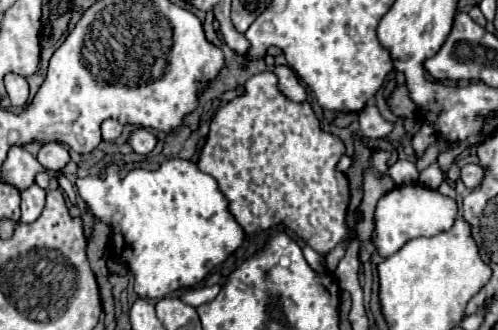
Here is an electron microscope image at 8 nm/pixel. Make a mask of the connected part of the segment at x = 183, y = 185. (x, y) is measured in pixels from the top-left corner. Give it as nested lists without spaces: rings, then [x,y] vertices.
[[[169,159],[157,171],[131,169],[125,177],[121,177],[117,165],[109,165],[103,177],[87,175],[77,179],[75,185],[93,217],[111,227],[113,251],[121,257],[123,263],[129,265],[139,297],[163,299],[177,289],[199,285],[213,267],[221,265],[243,243],[241,225],[229,213],[229,203],[221,195],[217,181],[191,161]]]

